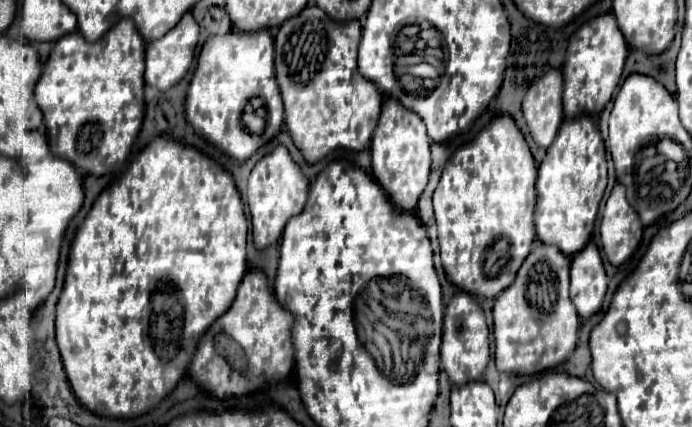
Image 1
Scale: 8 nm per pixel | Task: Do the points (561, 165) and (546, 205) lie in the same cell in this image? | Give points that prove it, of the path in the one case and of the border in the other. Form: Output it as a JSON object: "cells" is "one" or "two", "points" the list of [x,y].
{"cells":"one","points":[[555,185]]}

